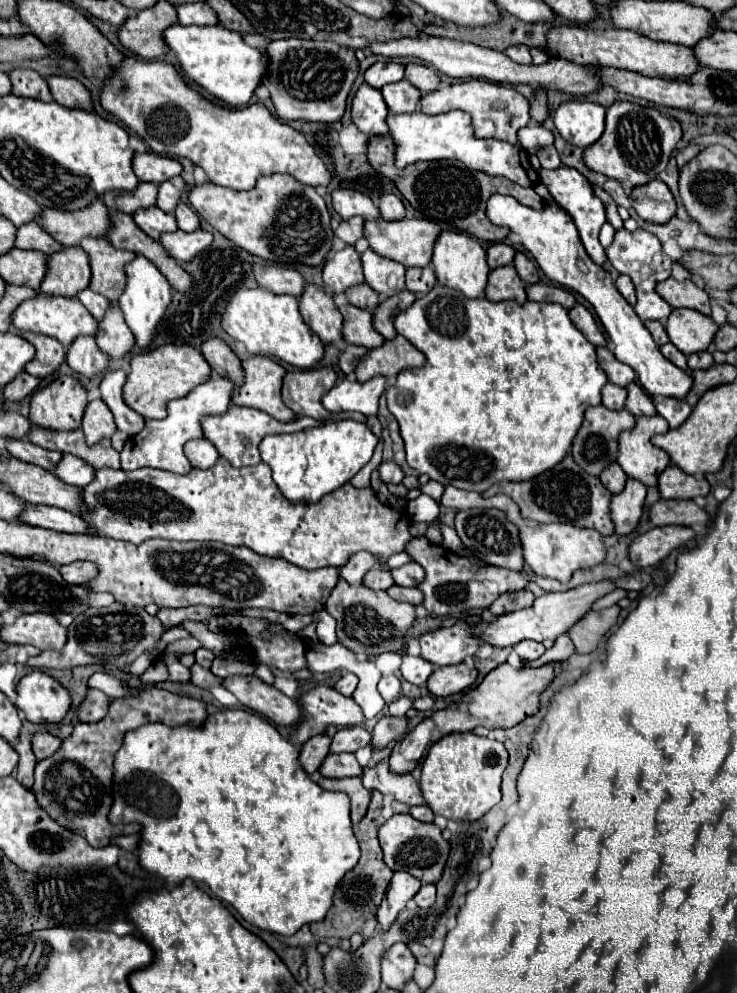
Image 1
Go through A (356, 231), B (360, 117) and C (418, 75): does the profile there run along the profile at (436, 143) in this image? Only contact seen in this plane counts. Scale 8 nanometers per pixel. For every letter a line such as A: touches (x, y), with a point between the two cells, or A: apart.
A: apart
B: touches (388, 125)
C: apart

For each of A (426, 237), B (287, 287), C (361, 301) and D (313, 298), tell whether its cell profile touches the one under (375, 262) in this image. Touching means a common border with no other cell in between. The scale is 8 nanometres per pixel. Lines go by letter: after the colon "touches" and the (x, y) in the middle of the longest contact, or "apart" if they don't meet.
A: touches (388, 258)
B: apart
C: touches (372, 288)
D: apart

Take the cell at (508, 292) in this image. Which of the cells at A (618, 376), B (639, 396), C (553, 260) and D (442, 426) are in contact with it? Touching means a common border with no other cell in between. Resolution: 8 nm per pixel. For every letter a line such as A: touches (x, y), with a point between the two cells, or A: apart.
A: apart
B: apart
C: apart
D: touches (505, 300)

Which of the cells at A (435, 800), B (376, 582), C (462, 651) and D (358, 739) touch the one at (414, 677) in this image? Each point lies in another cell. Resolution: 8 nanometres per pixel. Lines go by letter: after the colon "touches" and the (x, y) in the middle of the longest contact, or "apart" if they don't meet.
A: apart
B: apart
C: touches (427, 661)
D: apart

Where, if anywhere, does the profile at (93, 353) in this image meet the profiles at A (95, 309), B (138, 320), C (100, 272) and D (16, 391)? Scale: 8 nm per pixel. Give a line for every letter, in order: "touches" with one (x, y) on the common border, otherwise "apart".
A: apart
B: apart
C: apart
D: apart

